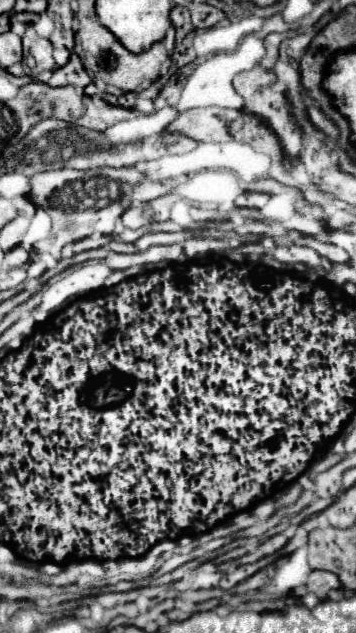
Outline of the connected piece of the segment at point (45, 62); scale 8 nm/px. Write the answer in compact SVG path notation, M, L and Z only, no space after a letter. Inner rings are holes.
M28 26L26 34L22 36L24 44L24 58L22 66L24 72L30 76L38 76L44 70L54 70L54 58L52 58L52 44L46 38L40 38L32 26ZM28 58L34 60L34 64L28 64Z

